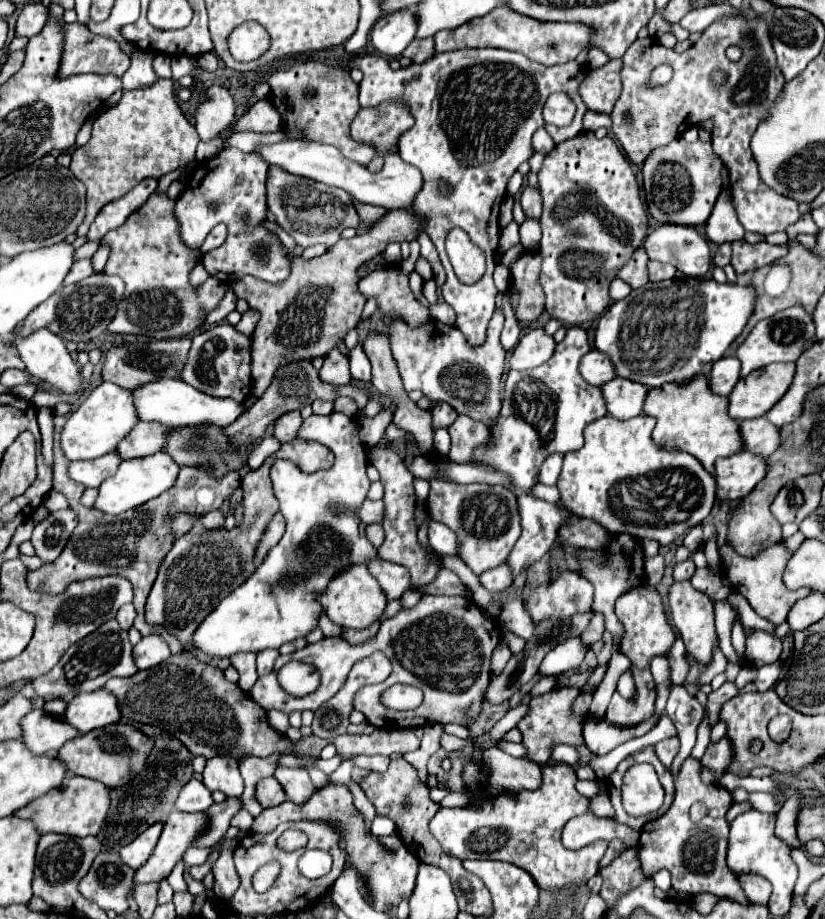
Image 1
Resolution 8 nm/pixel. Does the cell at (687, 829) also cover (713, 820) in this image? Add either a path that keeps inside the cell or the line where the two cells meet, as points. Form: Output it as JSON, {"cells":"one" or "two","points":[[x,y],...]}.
{"cells":"one","points":[[698,825]]}

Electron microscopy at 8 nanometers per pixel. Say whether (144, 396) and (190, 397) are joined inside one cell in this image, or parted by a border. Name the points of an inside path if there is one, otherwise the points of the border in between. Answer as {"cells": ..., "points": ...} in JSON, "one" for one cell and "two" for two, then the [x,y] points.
{"cells":"one","points":[[167,399]]}

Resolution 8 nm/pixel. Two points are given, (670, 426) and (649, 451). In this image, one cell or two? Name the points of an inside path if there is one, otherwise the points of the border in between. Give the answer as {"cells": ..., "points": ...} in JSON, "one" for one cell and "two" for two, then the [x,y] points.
{"cells":"two","points":[[643,413],[657,418],[657,425],[653,430],[652,437],[659,446],[689,452],[689,454],[692,454],[701,462],[709,474],[714,475]]}

